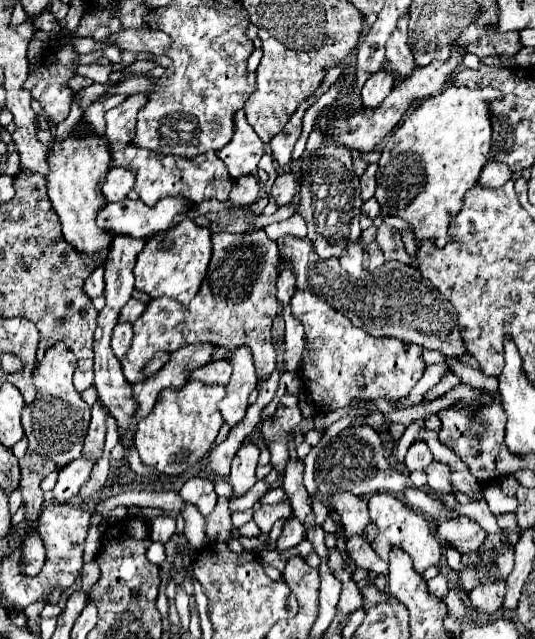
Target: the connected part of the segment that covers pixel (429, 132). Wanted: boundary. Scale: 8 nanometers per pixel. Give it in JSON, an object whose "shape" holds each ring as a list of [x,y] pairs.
{"shape":[[[449,86],[441,94],[427,98],[417,110],[413,110],[395,130],[391,132],[383,144],[383,154],[379,158],[379,172],[377,172],[377,192],[375,198],[381,204],[381,212],[385,216],[403,218],[411,230],[417,244],[431,240],[437,248],[447,244],[447,230],[451,216],[461,210],[463,196],[469,188],[477,184],[479,172],[487,162],[487,154],[491,148],[491,124],[489,124],[489,102],[501,96],[491,86],[487,88],[457,88]]]}

